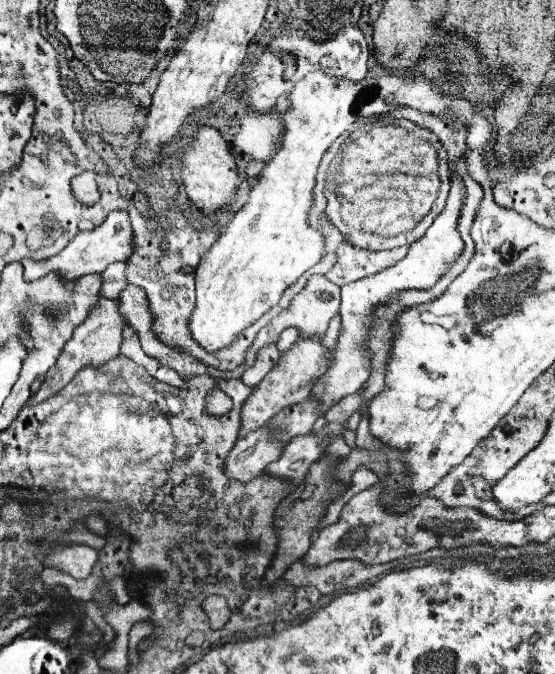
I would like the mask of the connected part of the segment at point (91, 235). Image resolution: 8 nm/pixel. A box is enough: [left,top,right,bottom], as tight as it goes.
[22,211,136,281]

